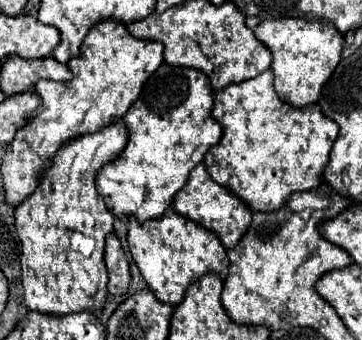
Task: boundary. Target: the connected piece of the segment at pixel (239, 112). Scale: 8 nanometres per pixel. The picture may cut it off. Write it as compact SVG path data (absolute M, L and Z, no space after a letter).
M271 70L215 92L213 120L221 124L223 136L205 154L203 164L217 184L239 196L253 212L279 210L293 192L315 190L339 134L335 122L325 118L319 106L293 108L281 102L273 90Z

